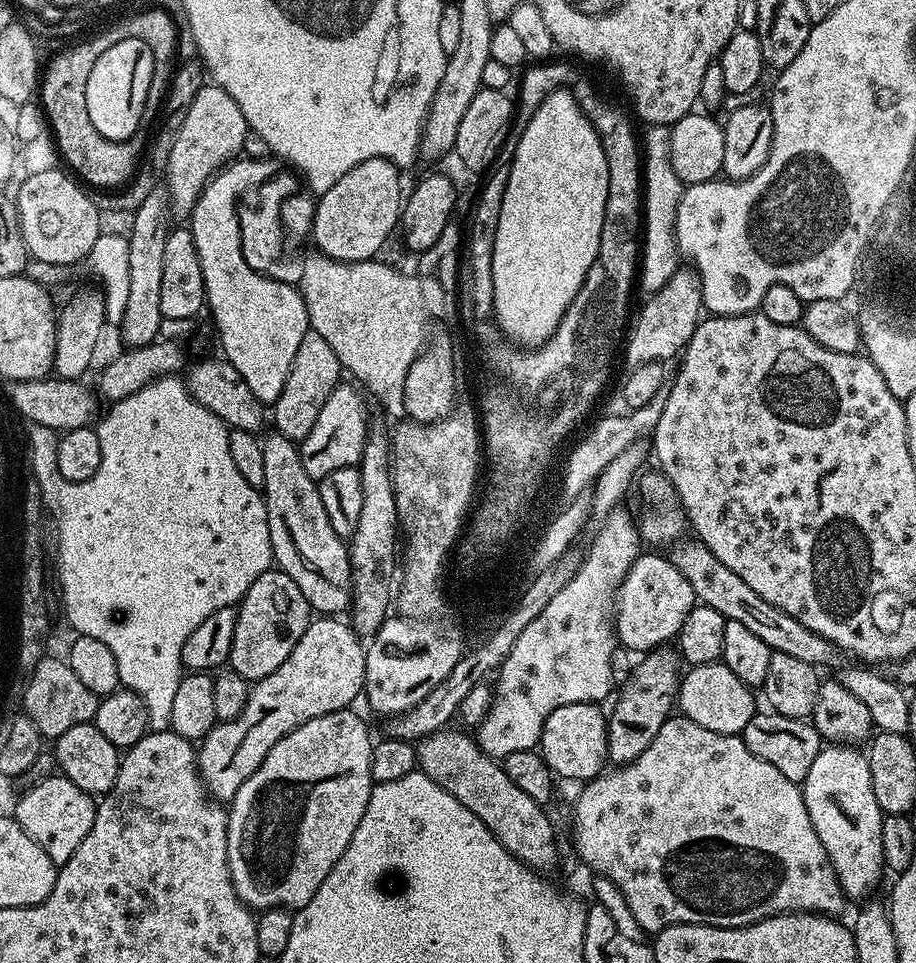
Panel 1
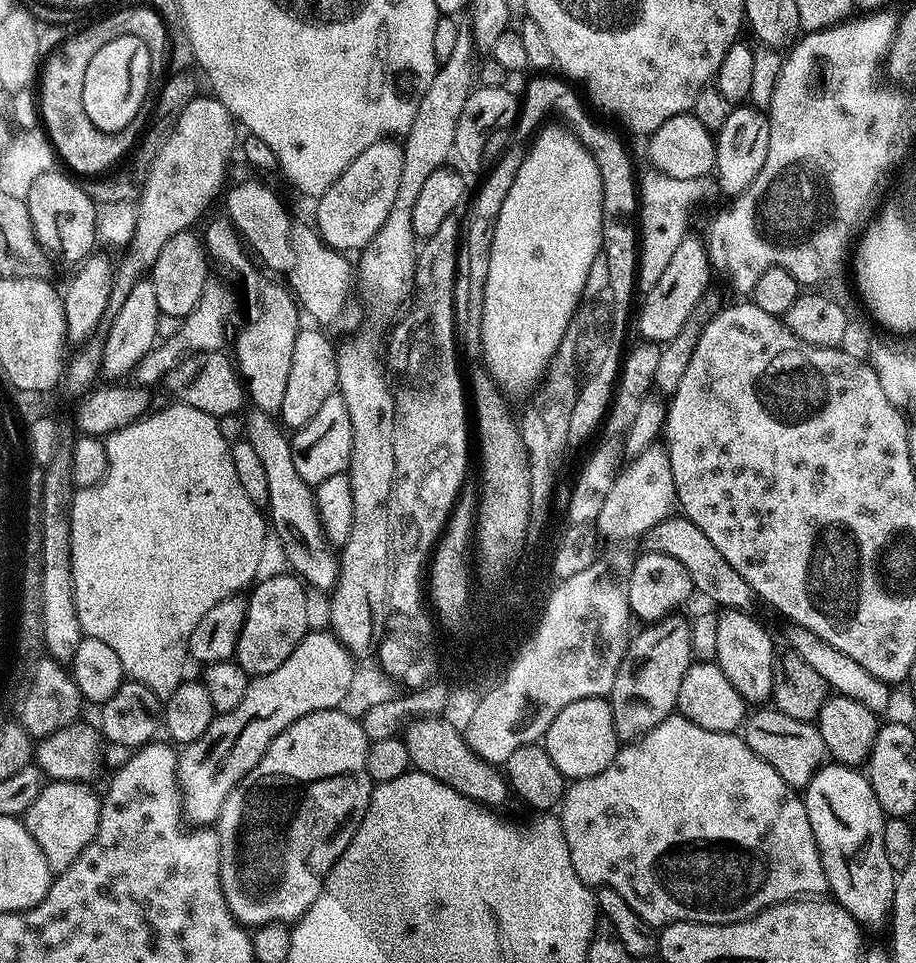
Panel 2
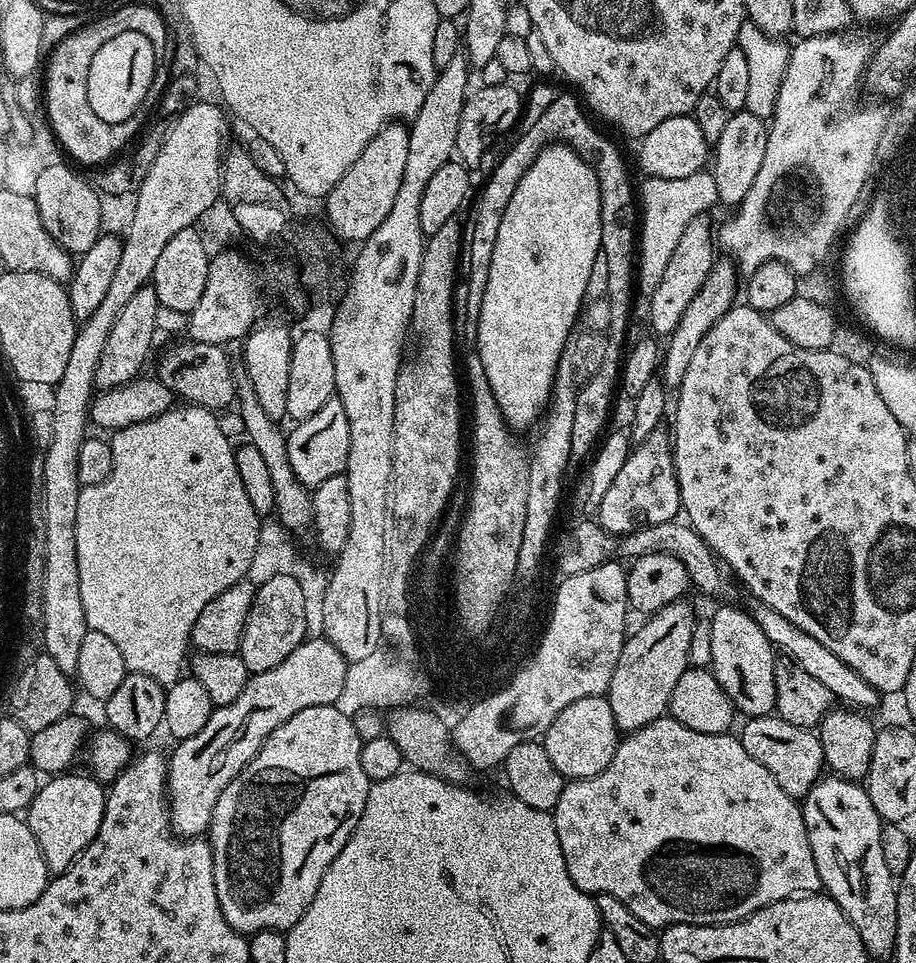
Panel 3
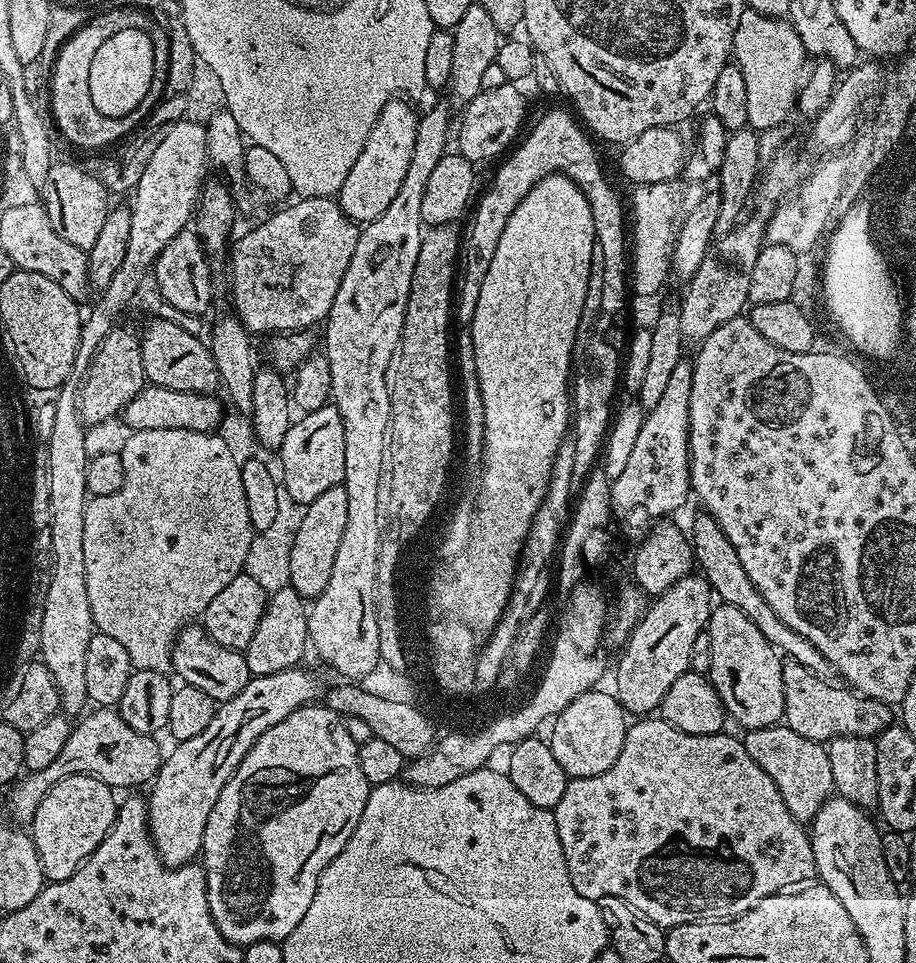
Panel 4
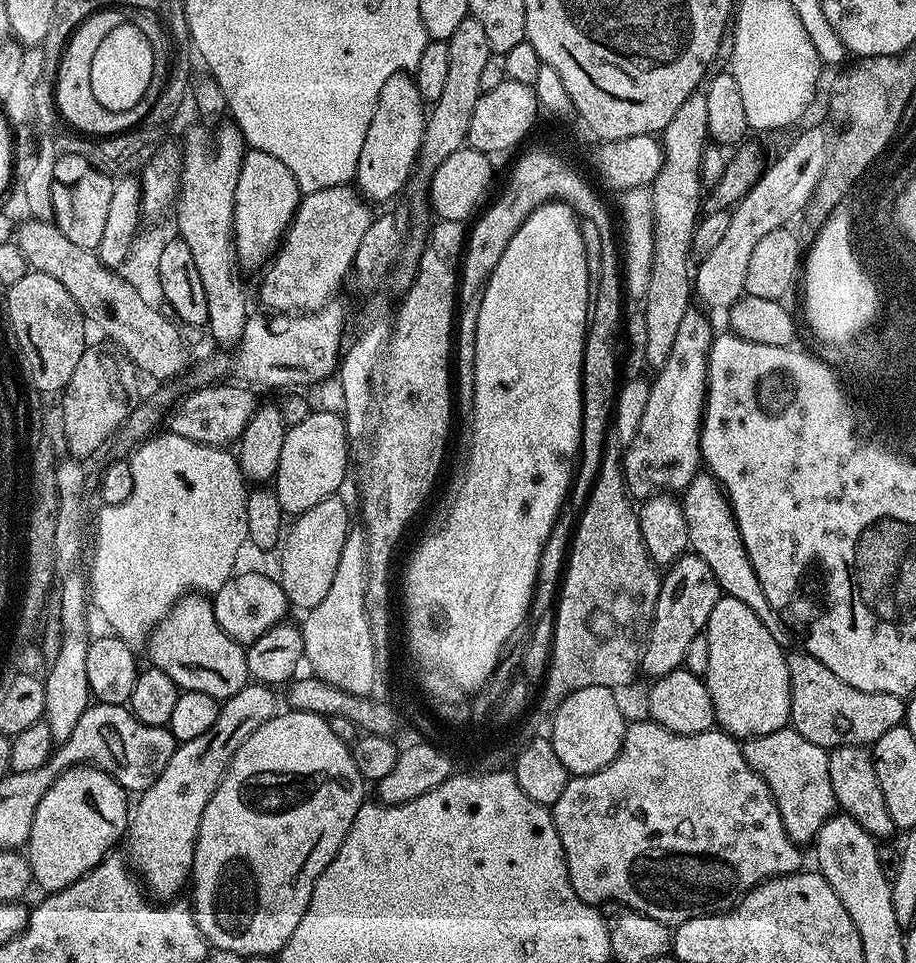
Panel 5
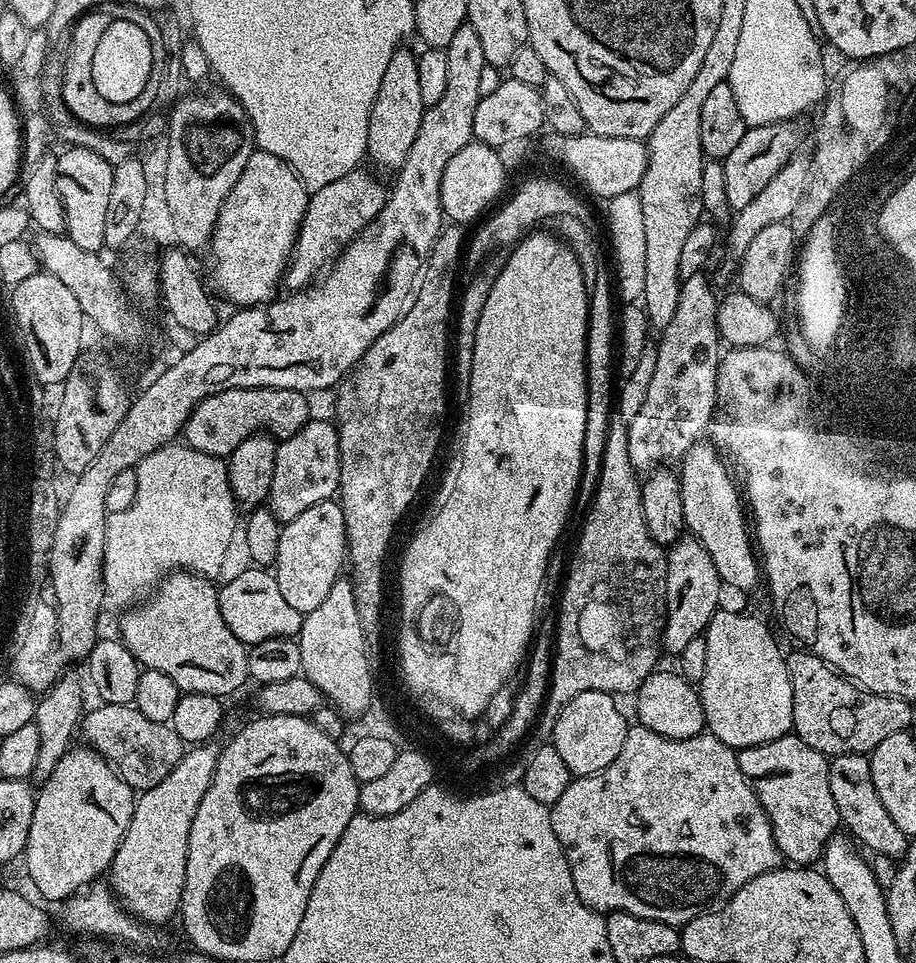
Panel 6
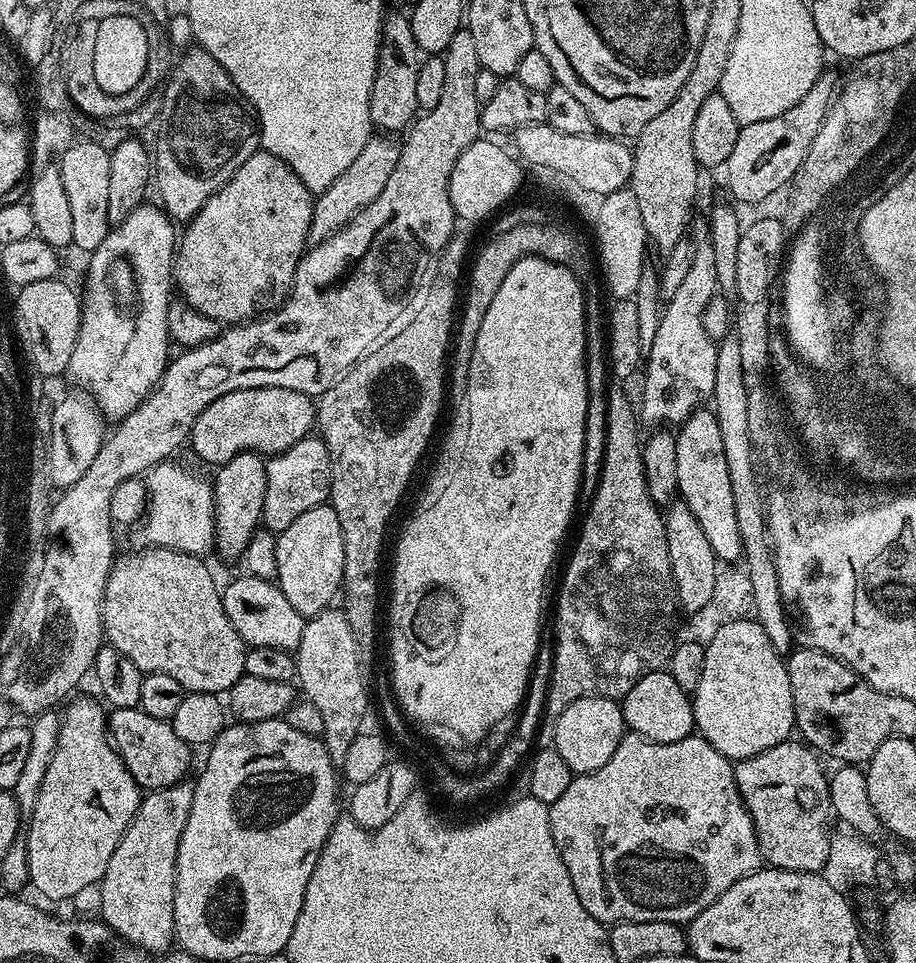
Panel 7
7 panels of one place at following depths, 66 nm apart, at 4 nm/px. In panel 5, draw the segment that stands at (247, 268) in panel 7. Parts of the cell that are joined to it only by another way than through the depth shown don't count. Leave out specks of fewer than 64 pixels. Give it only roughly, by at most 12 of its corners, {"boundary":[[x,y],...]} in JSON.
{"boundary":[[245,151],[234,194],[239,263],[263,265],[302,193],[274,154]]}

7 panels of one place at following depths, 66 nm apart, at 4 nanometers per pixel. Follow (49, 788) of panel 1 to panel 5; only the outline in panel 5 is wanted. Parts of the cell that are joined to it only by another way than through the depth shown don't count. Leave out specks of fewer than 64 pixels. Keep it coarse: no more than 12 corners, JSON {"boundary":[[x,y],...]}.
{"boundary":[[67,768],[34,810],[26,855],[49,893],[115,849],[129,793]]}

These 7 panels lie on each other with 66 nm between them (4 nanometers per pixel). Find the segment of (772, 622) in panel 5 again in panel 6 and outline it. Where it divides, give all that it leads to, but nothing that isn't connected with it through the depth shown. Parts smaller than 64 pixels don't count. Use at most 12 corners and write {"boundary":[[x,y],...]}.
{"boundary":[[720,449],[679,463],[684,527],[721,581],[744,592],[762,570],[746,504]]}

